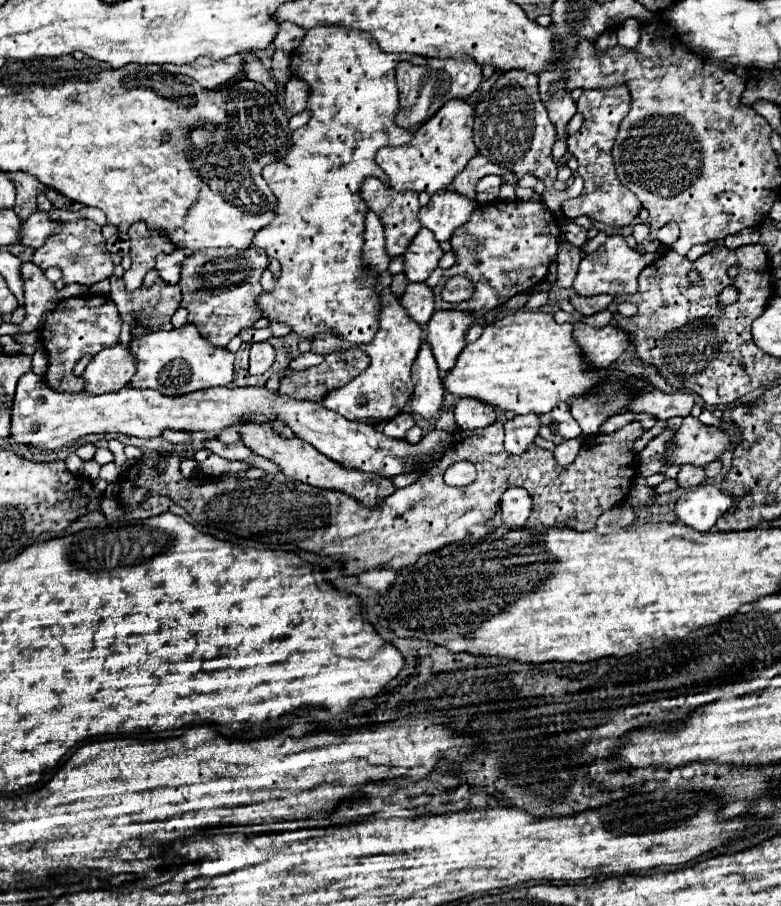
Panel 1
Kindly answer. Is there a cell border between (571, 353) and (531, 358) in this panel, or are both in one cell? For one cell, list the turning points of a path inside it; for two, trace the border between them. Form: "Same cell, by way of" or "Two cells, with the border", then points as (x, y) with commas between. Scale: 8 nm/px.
Same cell, by way of (546, 360)

